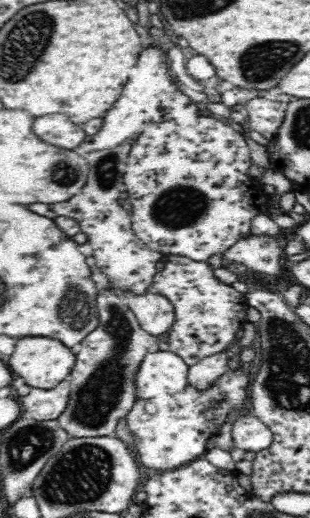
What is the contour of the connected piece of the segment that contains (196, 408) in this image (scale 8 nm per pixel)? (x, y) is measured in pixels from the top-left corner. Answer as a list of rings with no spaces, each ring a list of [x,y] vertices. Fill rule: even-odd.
[[[239,368],[236,372],[226,372],[219,381],[215,382],[215,386],[211,386],[205,392],[199,392],[192,386],[187,385],[180,393],[175,392],[173,396],[171,394],[157,394],[151,400],[139,400],[139,402],[136,402],[126,416],[126,424],[128,424],[128,429],[132,434],[137,452],[136,462],[152,474],[157,470],[173,471],[201,458],[202,454],[209,448],[209,440],[215,438],[219,433],[219,428],[227,418],[230,409],[240,409],[241,413],[243,403],[247,398],[248,380],[248,372]]]

